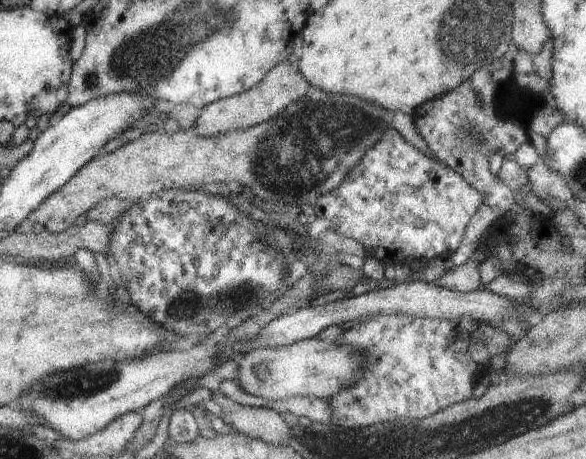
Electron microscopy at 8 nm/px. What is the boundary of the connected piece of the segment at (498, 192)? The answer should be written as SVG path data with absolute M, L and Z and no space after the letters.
M478 70L474 75L467 78L460 87L449 91L446 95L437 97L436 99L423 103L415 109L413 113L413 122L417 132L426 142L432 155L444 163L449 168L452 168L456 173L459 173L470 187L473 187L478 193L481 193L484 198L484 203L491 207L494 212L498 212L495 217L497 219L513 218L517 211L521 211L515 201L515 194L512 190L502 183L499 177L495 177L490 171L489 156L495 152L500 152L505 158L512 158L517 152L517 149L522 144L529 141L528 129L522 121L510 122L500 119L503 113L499 111L504 98L500 95L500 85L497 85L492 79L492 75L487 70Z

